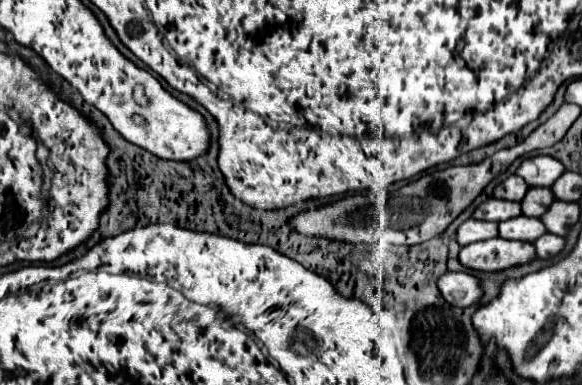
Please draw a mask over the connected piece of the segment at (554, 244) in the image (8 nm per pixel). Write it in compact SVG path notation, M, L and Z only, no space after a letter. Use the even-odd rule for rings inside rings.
M545 234L543 238L535 240L535 248L537 248L537 256L547 260L547 258L553 258L557 256L565 246L565 238L561 236L555 236L555 234Z

